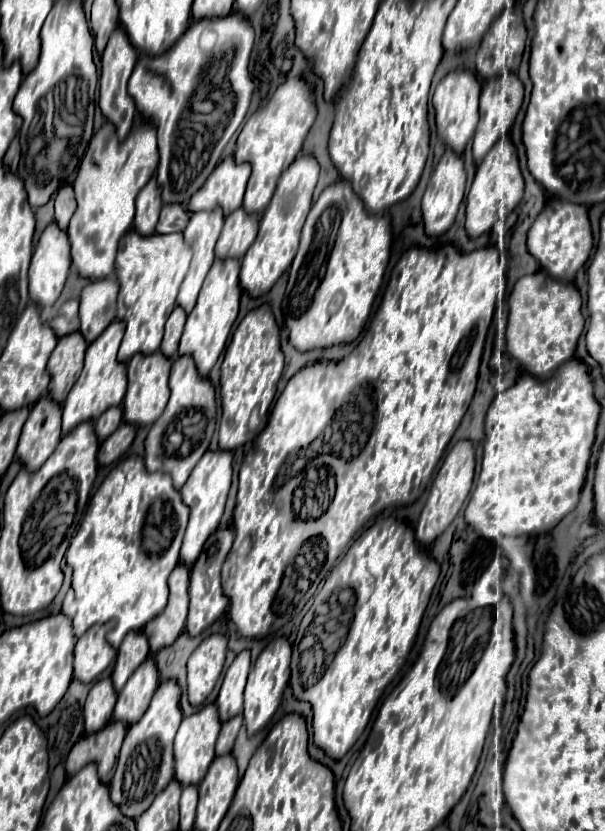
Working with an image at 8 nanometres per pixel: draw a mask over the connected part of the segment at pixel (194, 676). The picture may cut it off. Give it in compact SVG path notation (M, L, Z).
M224 634L206 636L188 658L188 698L190 704L202 706L212 692L226 656L228 638Z

